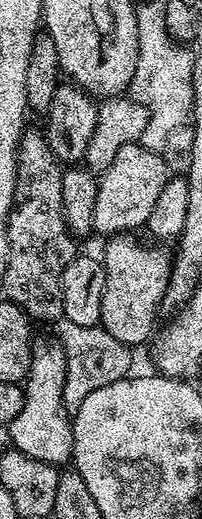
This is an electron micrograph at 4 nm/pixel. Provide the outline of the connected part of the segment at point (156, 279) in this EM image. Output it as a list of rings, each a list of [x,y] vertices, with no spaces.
[[[117,237],[110,238],[106,242],[109,244],[105,247],[105,255],[103,254],[105,292],[100,326],[104,327],[107,333],[111,333],[115,341],[124,343],[130,349],[137,349],[140,343],[148,344],[154,334],[153,322],[157,319],[157,311],[162,310],[161,302],[169,284],[171,259],[168,254],[145,255],[141,263],[129,263],[129,251],[121,247],[119,240]]]

